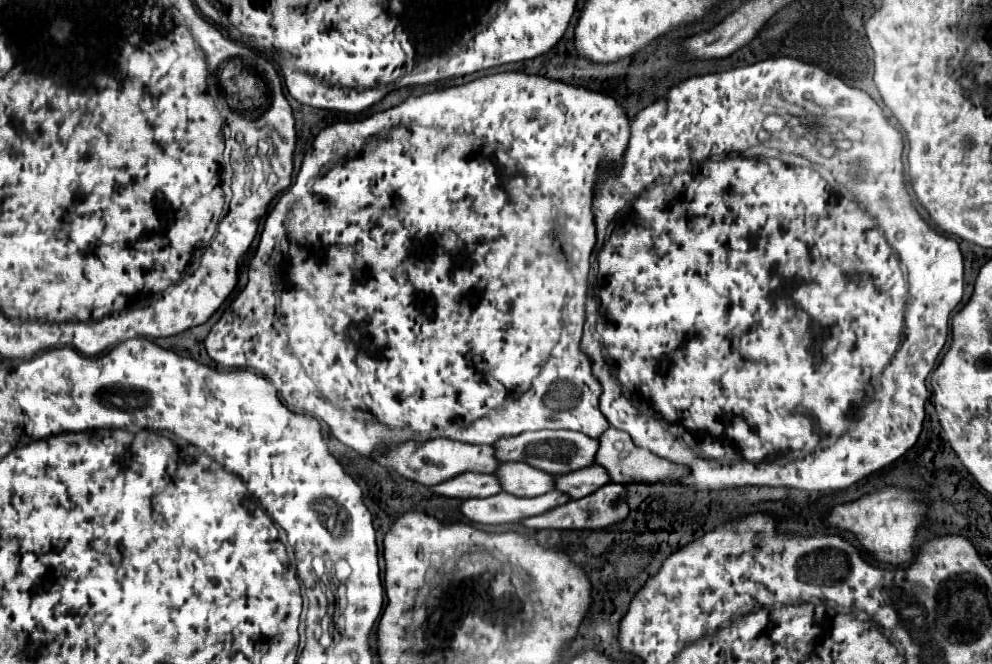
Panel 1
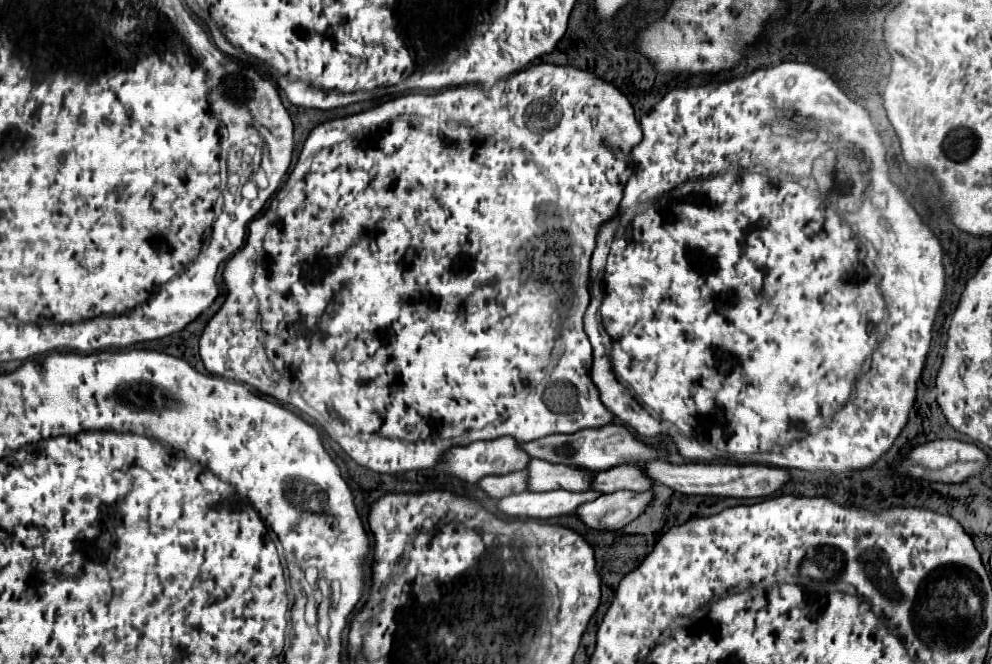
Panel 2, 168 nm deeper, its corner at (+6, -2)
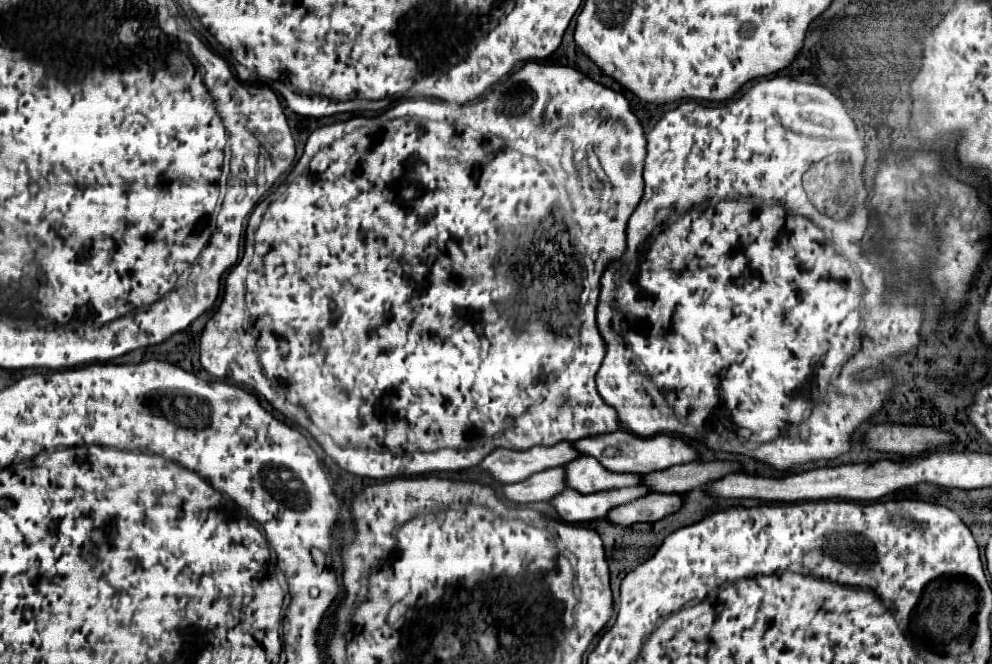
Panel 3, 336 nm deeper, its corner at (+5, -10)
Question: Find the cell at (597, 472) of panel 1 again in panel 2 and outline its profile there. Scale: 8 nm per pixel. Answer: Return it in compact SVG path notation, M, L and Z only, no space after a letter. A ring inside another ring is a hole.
M631 464L625 466L615 466L603 472L597 472L591 478L591 490L607 494L607 492L617 492L617 490L633 490L633 492L645 492L653 486L645 474Z

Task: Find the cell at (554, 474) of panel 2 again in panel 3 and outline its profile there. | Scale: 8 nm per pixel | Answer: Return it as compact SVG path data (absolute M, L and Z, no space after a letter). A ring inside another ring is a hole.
M576 458L570 464L566 464L566 484L582 494L592 494L600 490L612 490L612 488L624 488L624 486L636 486L640 484L640 474L612 474L610 470L604 470L596 458Z

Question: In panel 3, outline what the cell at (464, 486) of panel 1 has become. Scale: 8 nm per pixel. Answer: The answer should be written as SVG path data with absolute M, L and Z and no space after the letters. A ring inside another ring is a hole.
M560 466L560 468L548 468L542 472L536 472L522 482L508 484L504 486L502 492L510 502L530 504L530 502L552 500L564 488L566 488L564 486L564 466Z

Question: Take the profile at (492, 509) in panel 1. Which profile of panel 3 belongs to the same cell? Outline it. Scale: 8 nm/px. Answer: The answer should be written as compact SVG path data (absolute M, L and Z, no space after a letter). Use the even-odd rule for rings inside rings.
M644 486L604 490L604 492L596 492L588 496L576 494L576 490L564 490L556 498L552 498L552 504L556 512L560 514L560 520L564 522L590 522L590 520L606 518L608 510L614 510L616 506L638 500L640 496L646 496L648 492L650 490L644 490Z

